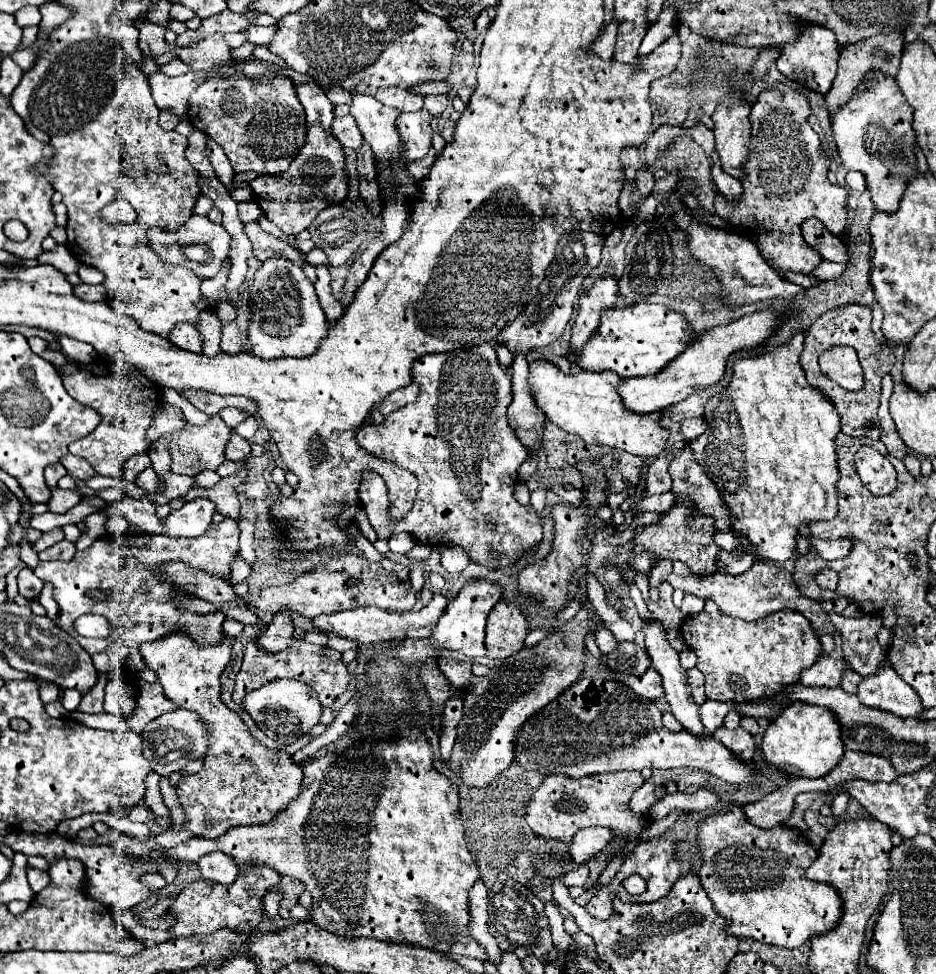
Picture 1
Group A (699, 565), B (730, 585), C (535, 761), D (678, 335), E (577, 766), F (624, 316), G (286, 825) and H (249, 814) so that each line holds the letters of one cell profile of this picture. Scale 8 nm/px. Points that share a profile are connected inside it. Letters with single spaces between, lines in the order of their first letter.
A
B
C E
D F
G
H

